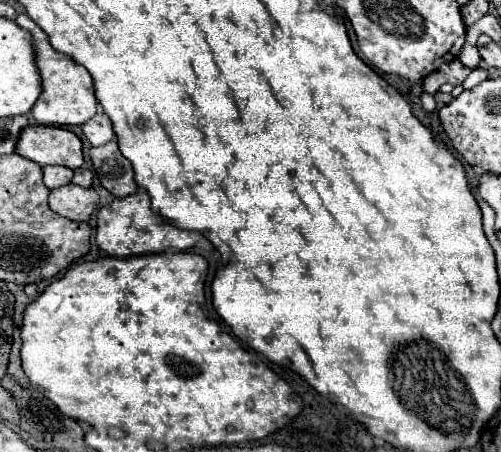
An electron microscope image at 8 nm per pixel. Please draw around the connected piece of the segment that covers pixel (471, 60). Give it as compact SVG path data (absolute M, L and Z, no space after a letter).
M468 43L462 47L458 59L462 61L464 66L467 66L472 70L478 68L480 61L482 61L480 55L478 55L478 51L476 51L476 45L468 45Z

